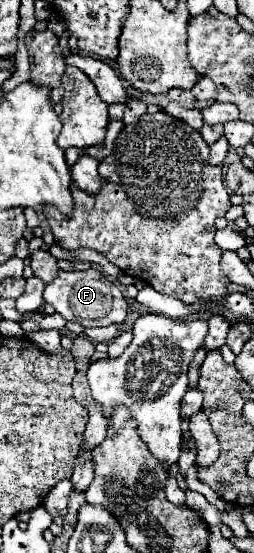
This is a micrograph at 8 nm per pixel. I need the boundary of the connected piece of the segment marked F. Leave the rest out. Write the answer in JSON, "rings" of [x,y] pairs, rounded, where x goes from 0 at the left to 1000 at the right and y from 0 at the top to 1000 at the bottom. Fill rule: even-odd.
{"rings":[[[374,485],[335,492],[232,492],[224,503],[169,528],[177,550],[209,553],[256,579],[295,579],[350,590],[421,590],[429,582],[476,586],[492,579],[492,535],[484,528],[429,528],[429,506]]]}

